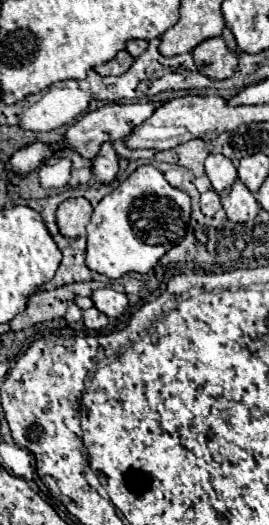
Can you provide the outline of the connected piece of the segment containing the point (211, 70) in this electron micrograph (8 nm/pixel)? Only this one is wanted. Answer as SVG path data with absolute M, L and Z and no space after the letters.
M222 36L204 40L192 50L192 54L200 72L212 80L230 78L238 68L238 52L230 50Z

